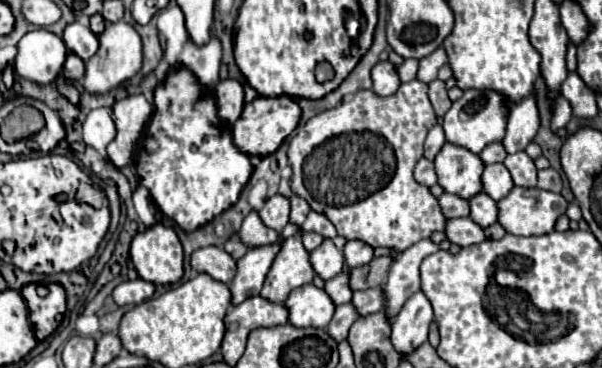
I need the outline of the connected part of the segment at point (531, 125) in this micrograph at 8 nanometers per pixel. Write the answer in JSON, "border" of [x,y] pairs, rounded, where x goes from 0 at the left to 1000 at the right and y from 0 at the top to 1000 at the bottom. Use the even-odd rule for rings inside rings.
{"border":[[[884,250],[874,266],[867,266],[864,277],[847,288],[844,348],[841,348],[841,370],[834,380],[841,413],[854,418],[854,413],[870,408],[874,391],[887,380],[894,348],[897,348],[897,304],[894,304],[894,283],[890,283],[890,261]]]}

